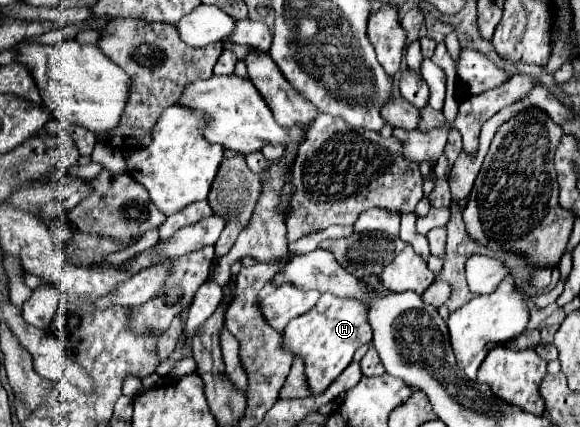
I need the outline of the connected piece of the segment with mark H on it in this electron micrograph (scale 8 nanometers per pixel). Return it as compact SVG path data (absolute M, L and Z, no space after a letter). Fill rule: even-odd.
M323 293L319 303L299 319L293 319L285 327L285 345L291 353L297 353L305 359L305 375L309 379L313 395L323 393L331 381L351 363L353 353L373 339L373 329L367 321L369 307L351 297L335 297L333 293Z

